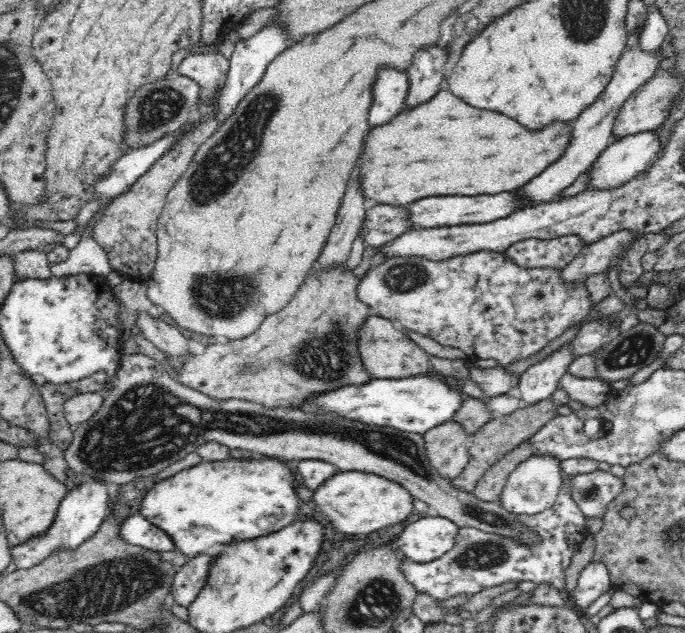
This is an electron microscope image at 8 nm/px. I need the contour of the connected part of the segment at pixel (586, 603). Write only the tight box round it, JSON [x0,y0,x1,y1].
[572,561,612,610]

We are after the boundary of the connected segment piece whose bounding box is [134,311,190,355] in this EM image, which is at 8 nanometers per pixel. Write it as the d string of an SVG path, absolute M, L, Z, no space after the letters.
M138 311L134 324L147 340L172 355L185 355L190 353L187 339L174 326L167 324L159 317L148 313L148 311Z

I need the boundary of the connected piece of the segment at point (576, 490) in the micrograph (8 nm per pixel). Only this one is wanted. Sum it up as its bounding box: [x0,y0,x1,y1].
[572,469,621,518]

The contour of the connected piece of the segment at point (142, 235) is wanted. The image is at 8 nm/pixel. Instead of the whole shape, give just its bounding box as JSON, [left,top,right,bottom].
[93,80,225,282]

